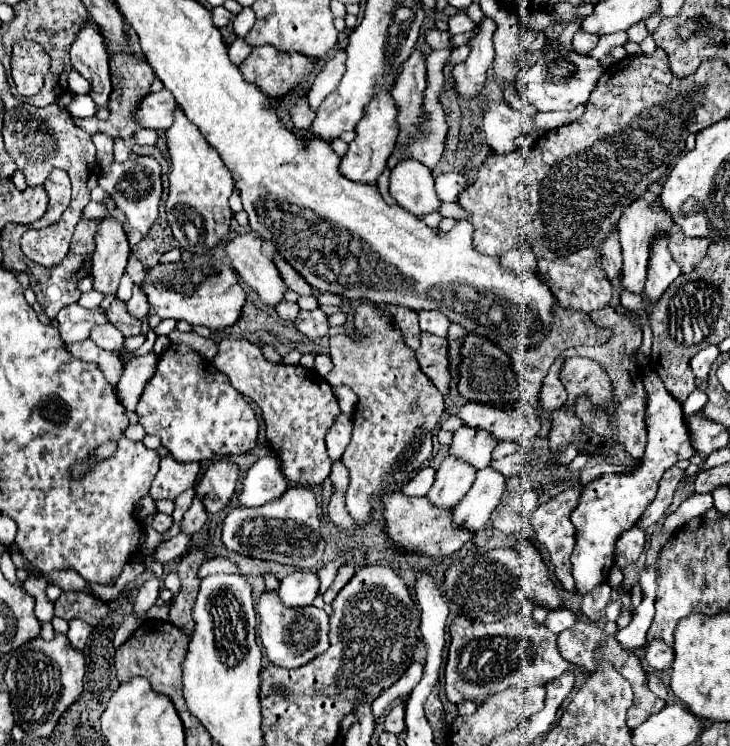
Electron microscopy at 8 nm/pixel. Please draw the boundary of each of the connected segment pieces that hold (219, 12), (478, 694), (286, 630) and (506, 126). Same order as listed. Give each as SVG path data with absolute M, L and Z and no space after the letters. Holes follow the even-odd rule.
M218 6L218 8L212 10L212 20L218 28L224 28L230 22L230 18L232 18L232 14L224 6Z
M526 600L524 606L516 612L498 620L494 624L482 624L464 616L454 618L450 626L450 648L448 648L448 662L446 662L446 698L452 704L460 704L464 700L482 706L488 696L502 692L514 686L544 686L546 682L558 678L560 674L574 674L576 678L588 678L590 672L582 666L574 666L566 662L558 652L556 640L558 636L550 632L544 624L534 620L534 610L538 604ZM454 690L460 696L454 696Z
M264 590L256 600L256 610L260 620L260 640L272 664L282 668L298 668L328 650L328 614L324 610L314 606L288 608L282 604L278 590Z
M488 98L482 100L484 106L484 120L482 120L482 130L486 134L486 142L498 152L498 154L506 154L514 150L512 140L520 134L524 134L528 116L512 110L510 106L506 106L504 102L492 102Z

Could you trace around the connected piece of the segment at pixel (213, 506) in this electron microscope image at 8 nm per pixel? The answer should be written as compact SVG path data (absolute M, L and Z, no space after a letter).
M218 460L210 464L206 474L196 486L198 496L202 498L208 514L216 514L236 498L240 482L240 470L230 460Z

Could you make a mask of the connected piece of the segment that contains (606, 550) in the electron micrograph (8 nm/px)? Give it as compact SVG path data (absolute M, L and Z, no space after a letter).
M654 372L644 376L644 386L648 392L648 410L646 410L648 446L640 468L634 474L604 474L600 480L588 484L582 492L578 508L572 514L576 526L572 576L576 580L576 590L582 596L606 582L608 572L614 566L614 550L620 534L624 530L630 530L644 514L646 506L654 500L654 494L658 490L664 472L672 468L676 462L690 460L696 454L690 430L686 426L686 416L682 412L682 404L678 404L678 400L672 398L664 382Z

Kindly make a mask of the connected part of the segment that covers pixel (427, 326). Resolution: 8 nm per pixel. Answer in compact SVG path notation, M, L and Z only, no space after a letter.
M418 312L420 316L420 328L422 332L430 332L434 336L440 336L440 338L446 338L448 334L448 328L450 328L450 320L444 316L444 314L438 314L438 312Z

